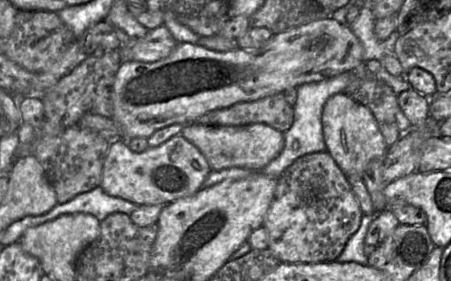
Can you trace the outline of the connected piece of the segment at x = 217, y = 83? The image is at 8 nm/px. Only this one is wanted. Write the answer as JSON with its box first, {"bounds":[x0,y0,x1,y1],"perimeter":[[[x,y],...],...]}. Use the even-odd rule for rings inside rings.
{"bounds":[110,16,364,139],"perimeter":[[[330,16],[273,34],[261,47],[254,50],[237,48],[217,52],[192,43],[178,43],[171,54],[155,62],[125,60],[116,74],[110,94],[113,103],[111,119],[121,129],[122,139],[150,137],[155,131],[172,124],[194,123],[200,116],[240,102],[282,93],[305,83],[319,82],[345,72],[351,72],[364,63],[364,49],[350,25],[340,24]]]}

